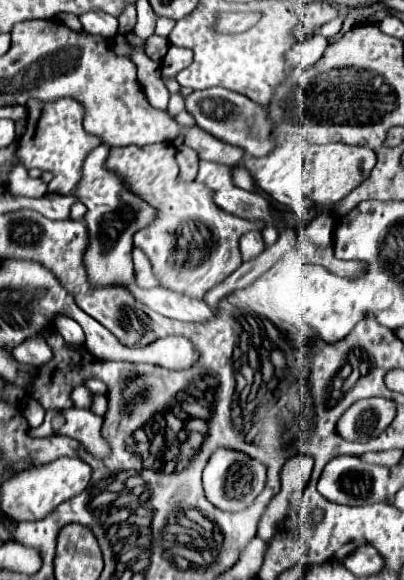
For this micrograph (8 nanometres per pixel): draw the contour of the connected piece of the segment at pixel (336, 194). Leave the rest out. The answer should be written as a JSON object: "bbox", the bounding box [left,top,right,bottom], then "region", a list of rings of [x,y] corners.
{"bbox":[305,144,377,214],"region":[[[325,144],[325,146],[309,146],[309,152],[307,152],[307,158],[305,158],[305,174],[307,174],[307,194],[309,198],[313,198],[319,206],[321,206],[321,212],[325,214],[331,214],[331,206],[335,202],[339,202],[343,196],[347,196],[355,186],[359,186],[363,180],[369,178],[373,166],[375,166],[377,158],[375,154],[371,152],[371,148],[353,148],[353,146],[347,146],[347,144]]]}

